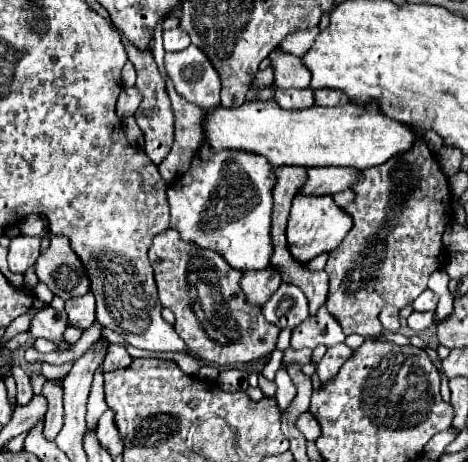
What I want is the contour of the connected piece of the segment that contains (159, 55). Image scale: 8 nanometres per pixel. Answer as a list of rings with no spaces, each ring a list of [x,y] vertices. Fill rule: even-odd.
[[[164,20],[158,22],[157,26],[154,30],[154,37],[152,43],[152,53],[154,59],[157,63],[159,71],[161,71],[161,75],[165,77],[165,67],[164,67],[164,56],[165,50],[163,47],[163,39],[162,39],[162,24]]]

